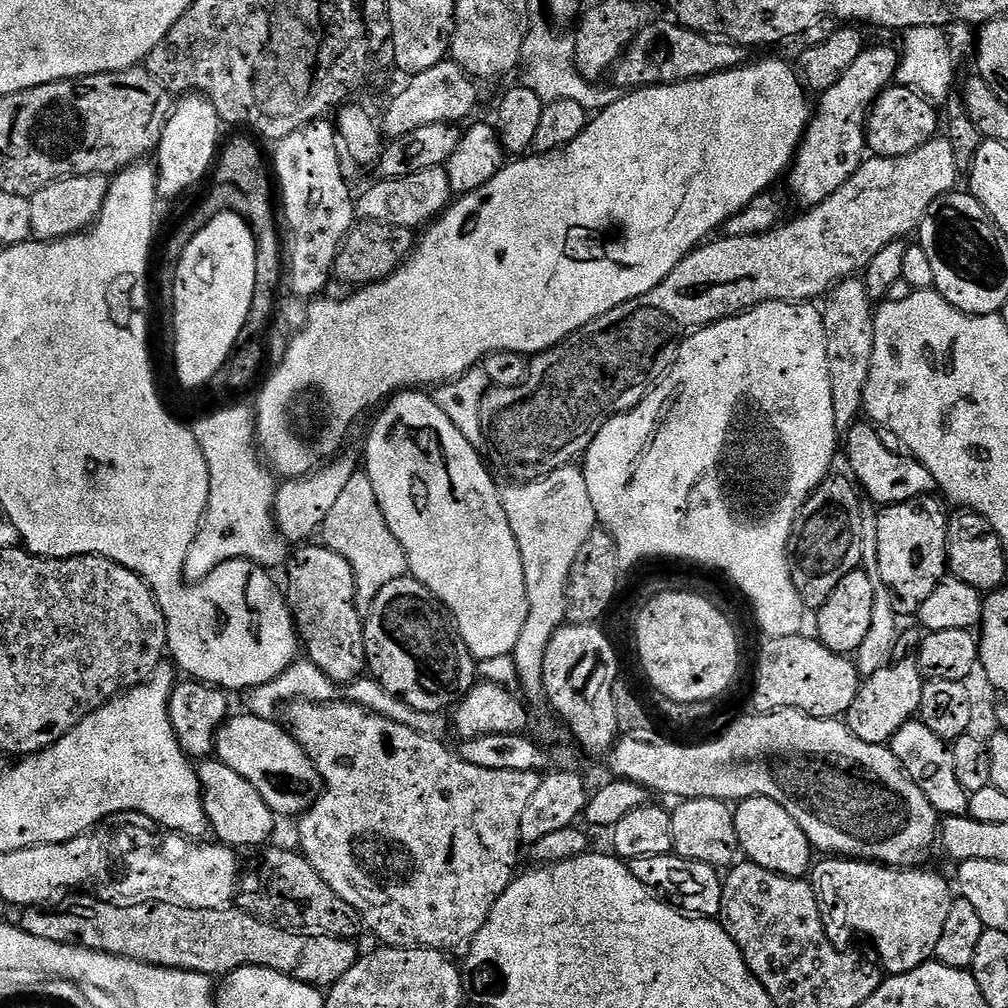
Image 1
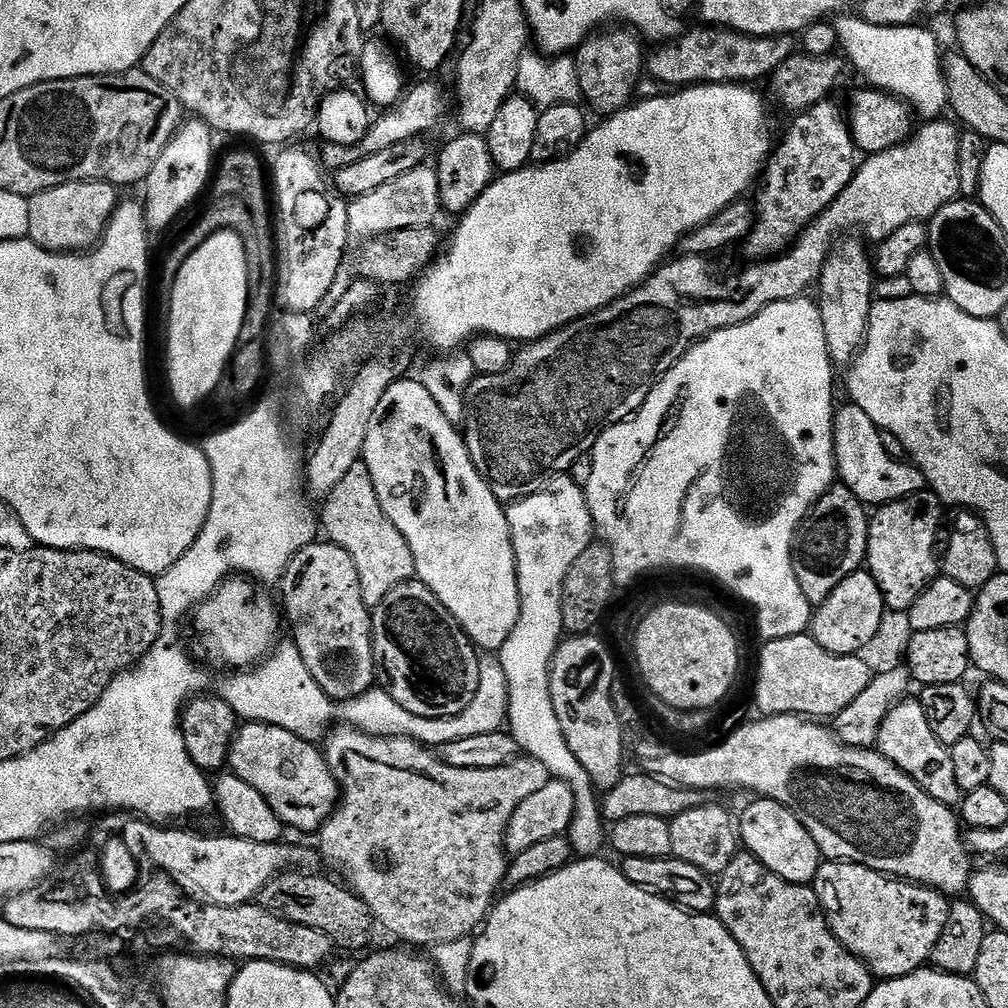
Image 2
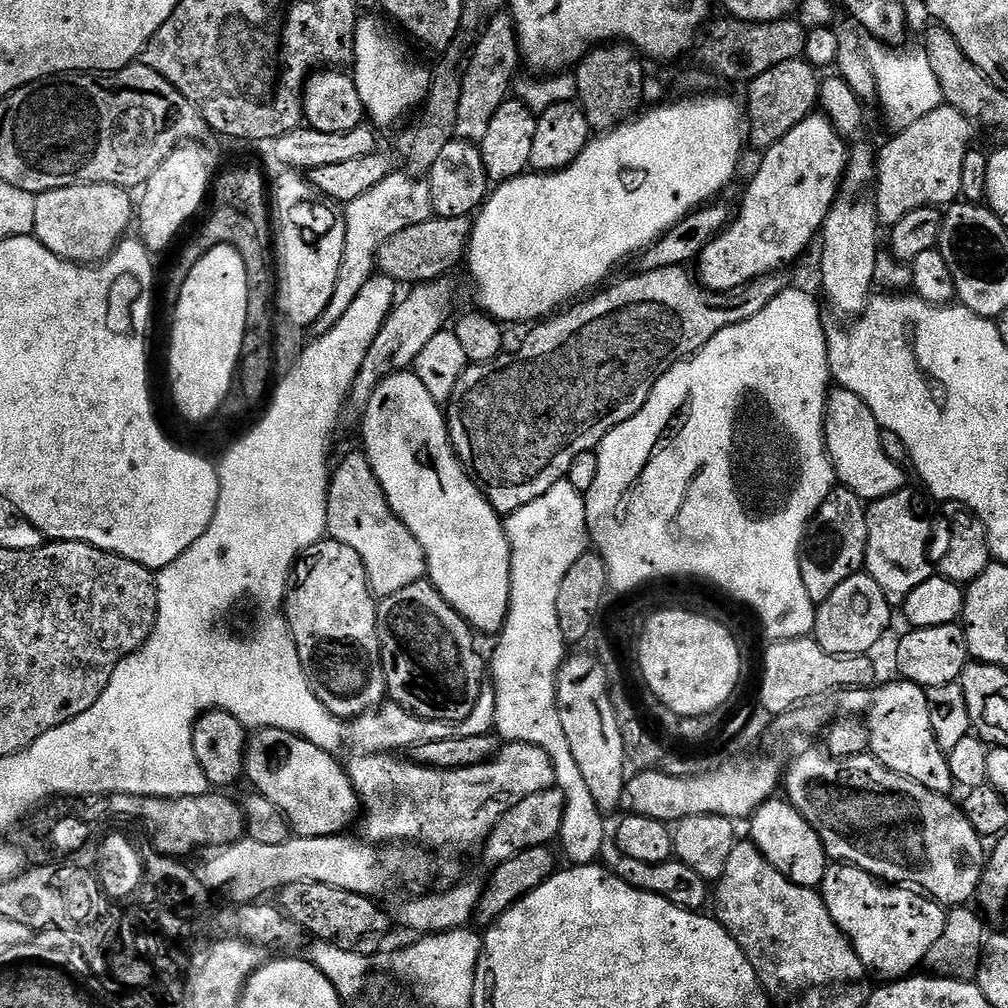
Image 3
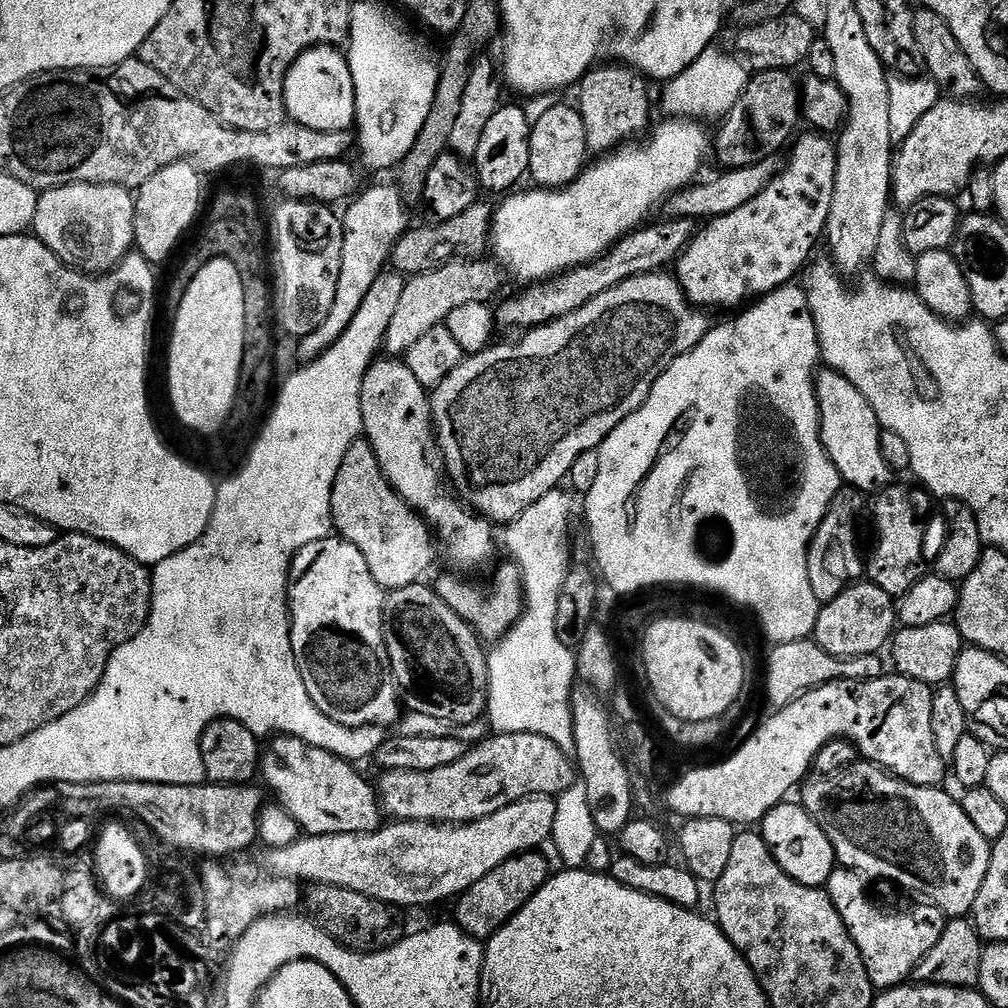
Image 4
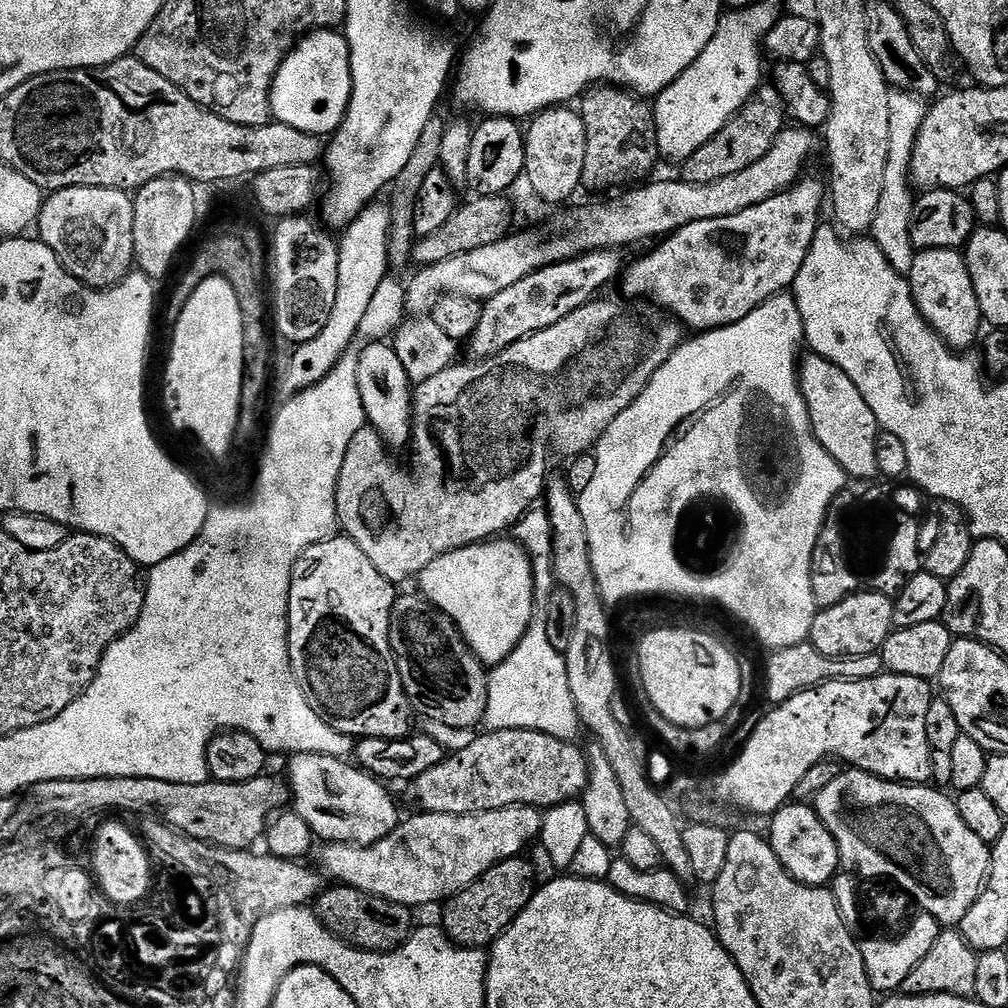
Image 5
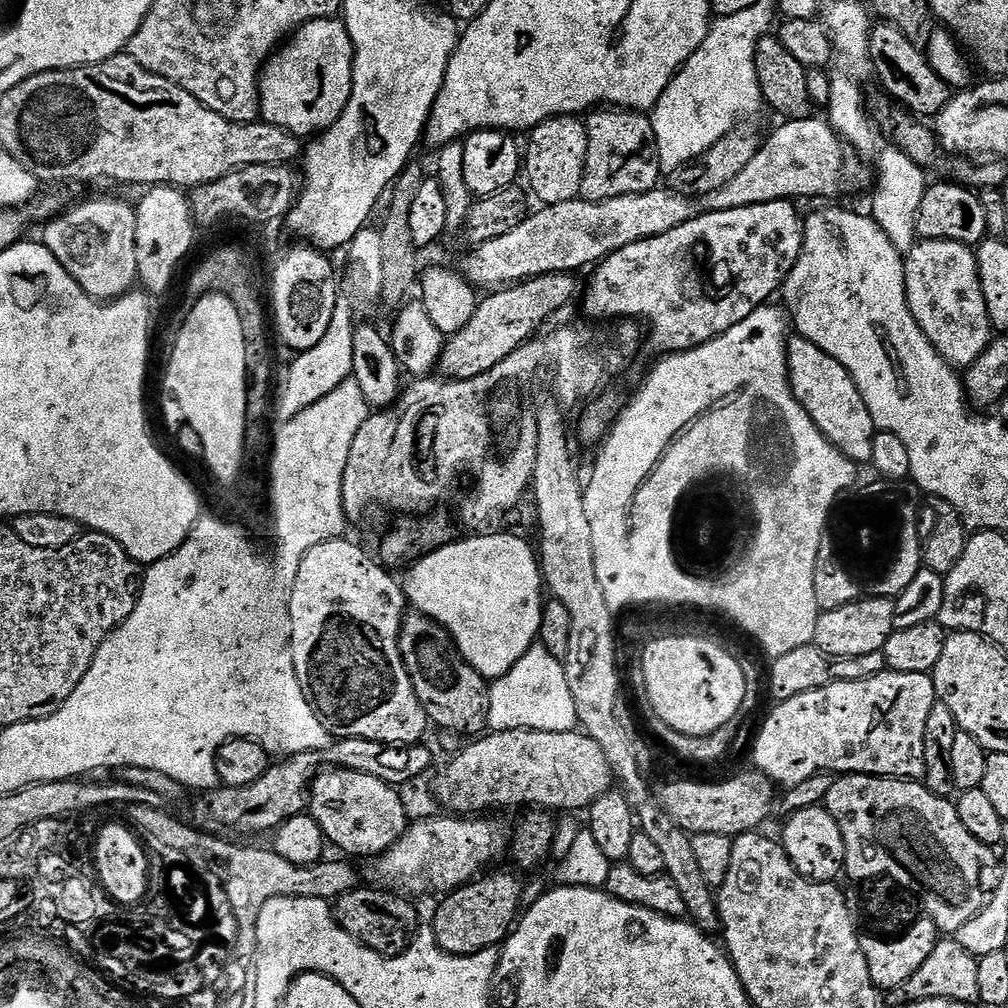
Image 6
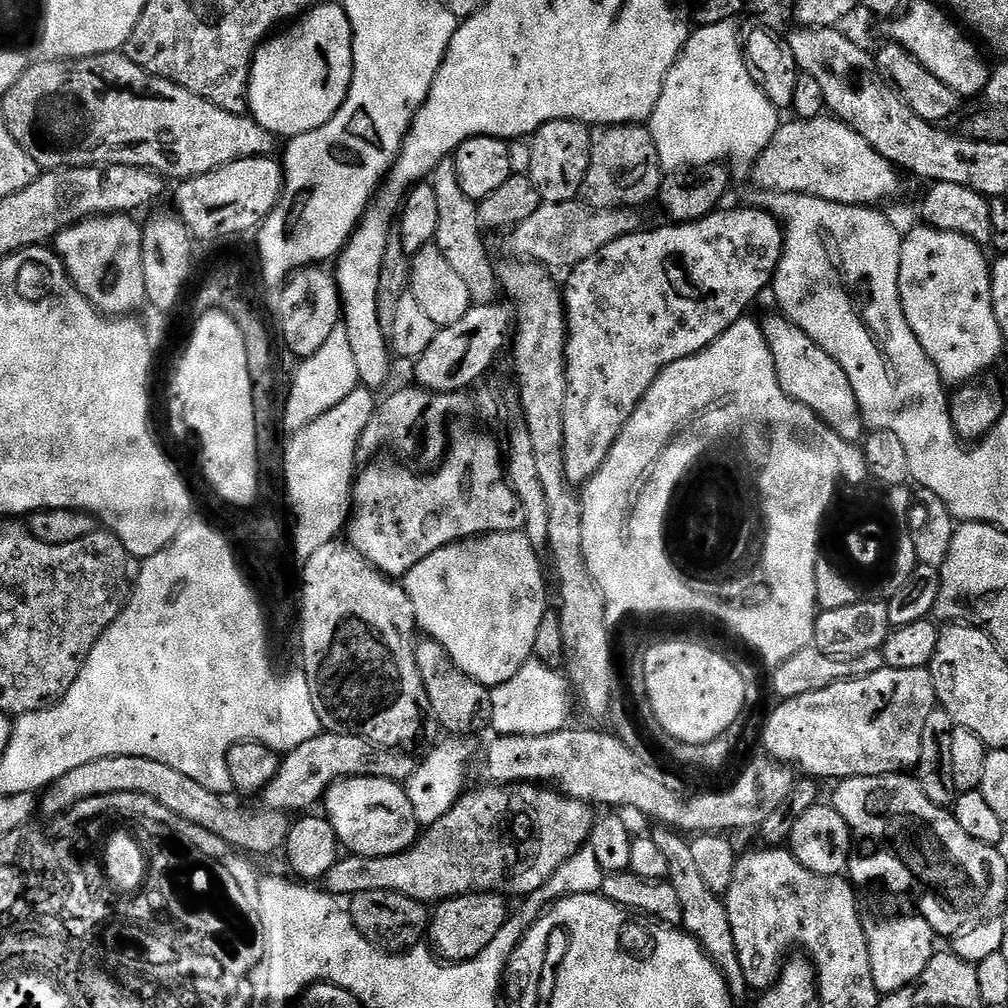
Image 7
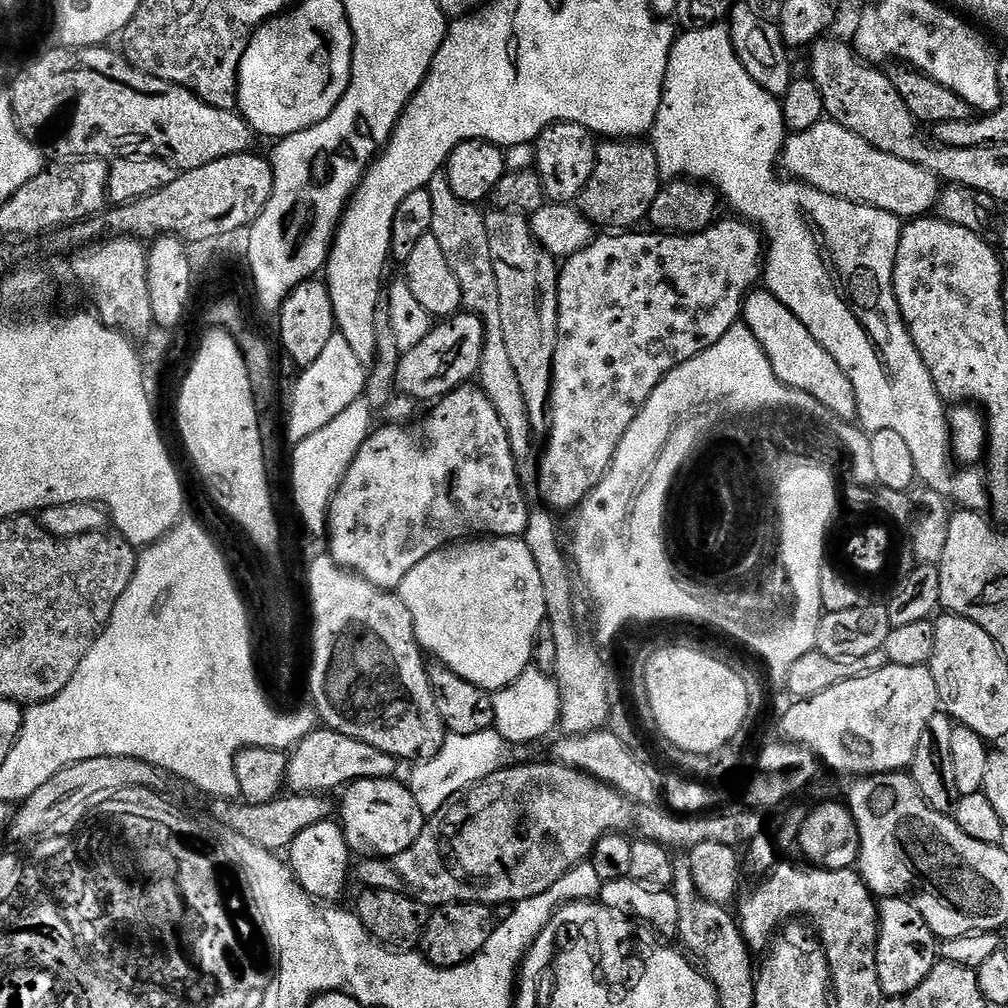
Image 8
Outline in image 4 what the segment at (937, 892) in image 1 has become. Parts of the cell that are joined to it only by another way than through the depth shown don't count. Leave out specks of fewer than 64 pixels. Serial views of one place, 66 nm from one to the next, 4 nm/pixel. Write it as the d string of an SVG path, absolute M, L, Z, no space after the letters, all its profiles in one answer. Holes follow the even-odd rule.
M837 866L830 874L826 891L854 946L858 946L862 954L862 962L866 966L866 974L873 989L899 988L911 977L918 962L922 962L922 958L930 954L931 948L938 943L938 938L942 938L945 914L927 902L920 902L917 908L908 908L905 912L883 912L868 901L863 882L865 883L851 868Z

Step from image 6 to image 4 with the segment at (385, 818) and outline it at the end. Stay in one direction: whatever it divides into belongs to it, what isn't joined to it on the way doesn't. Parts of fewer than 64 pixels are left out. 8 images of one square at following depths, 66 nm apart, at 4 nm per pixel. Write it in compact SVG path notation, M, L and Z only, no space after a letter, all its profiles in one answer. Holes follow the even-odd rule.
M276 736L275 739L271 741L272 744L267 745L266 751L262 756L262 780L272 787L272 792L275 799L278 801L280 807L287 810L289 814L294 818L294 822L298 822L298 826L310 836L325 836L326 834L354 834L355 832L375 832L381 827L382 824L382 809L380 807L380 802L378 799L378 792L375 787L372 788L368 785L368 780L360 772L355 772L353 765L349 761L338 758L334 754L330 754L326 750L322 750L318 746L310 746L306 742L302 742L298 738L293 736Z

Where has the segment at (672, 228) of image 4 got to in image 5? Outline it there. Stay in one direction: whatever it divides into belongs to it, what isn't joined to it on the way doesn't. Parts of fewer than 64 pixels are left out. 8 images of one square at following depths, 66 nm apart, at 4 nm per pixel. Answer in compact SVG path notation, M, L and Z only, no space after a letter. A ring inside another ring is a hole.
M599 248L596 252L584 252L573 260L563 260L545 268L539 268L534 274L506 286L502 294L483 301L482 318L478 318L478 330L474 330L466 348L473 352L473 357L493 356L526 338L538 334L554 322L562 322L566 314L574 314L591 300L597 299L600 292L612 279L619 277L626 267L625 253L614 248Z

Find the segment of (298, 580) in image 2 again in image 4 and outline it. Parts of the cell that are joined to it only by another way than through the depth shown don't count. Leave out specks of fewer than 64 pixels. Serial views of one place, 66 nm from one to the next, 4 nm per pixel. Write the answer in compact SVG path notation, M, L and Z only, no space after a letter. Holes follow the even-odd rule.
M329 535L327 540L310 542L310 546L302 546L298 554L292 560L292 571L288 581L288 611L292 622L292 645L294 646L294 658L298 662L298 670L302 674L302 682L306 682L306 694L334 722L338 722L347 728L376 728L379 724L392 724L402 713L402 701L400 692L396 689L396 679L392 668L388 664L388 651L384 641L384 602L386 590L378 582L374 582L374 574L370 574L370 566L366 566L366 558L362 558L362 550L354 546L350 541L341 538L339 535Z

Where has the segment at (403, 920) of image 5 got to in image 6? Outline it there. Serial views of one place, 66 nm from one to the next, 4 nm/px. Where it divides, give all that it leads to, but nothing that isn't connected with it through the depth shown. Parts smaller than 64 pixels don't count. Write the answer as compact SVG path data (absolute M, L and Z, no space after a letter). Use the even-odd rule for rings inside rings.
M361 886L341 896L334 904L336 921L360 944L384 956L400 956L412 944L422 919L407 895L397 894L383 887L367 888Z

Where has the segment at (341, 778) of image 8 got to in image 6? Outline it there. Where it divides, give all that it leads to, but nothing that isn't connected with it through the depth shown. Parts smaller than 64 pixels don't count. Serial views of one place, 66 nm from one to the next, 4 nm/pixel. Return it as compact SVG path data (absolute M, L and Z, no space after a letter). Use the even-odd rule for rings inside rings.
M362 738L337 739L333 744L325 748L323 752L303 752L302 754L294 754L287 758L281 759L281 764L273 763L266 770L266 774L262 774L262 778L258 778L258 782L250 782L250 786L238 786L237 788L219 787L213 788L207 793L205 800L200 800L193 806L191 819L196 827L204 829L206 832L213 834L232 834L228 832L245 832L246 835L252 836L255 832L268 832L280 827L281 824L287 822L295 816L305 815L306 809L310 804L310 793L312 790L312 781L320 775L322 765L320 763L325 760L325 765L332 768L345 768L346 770L354 770L358 774L370 774L370 778L378 778L382 782L393 786L408 786L416 780L428 767L432 764L432 752L427 748L427 743L419 744L383 744L382 742L370 742Z

